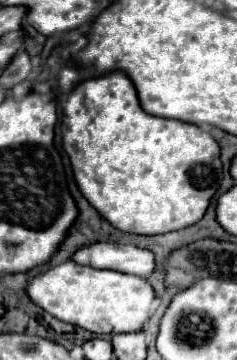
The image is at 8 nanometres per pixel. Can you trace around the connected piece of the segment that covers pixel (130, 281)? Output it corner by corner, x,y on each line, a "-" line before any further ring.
63,262
39,274
29,282
27,292
45,312
99,336
141,332
151,316
151,304
155,300
153,286
141,276
117,270
97,270
77,262

